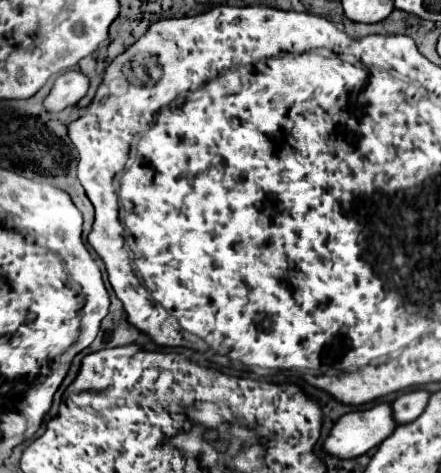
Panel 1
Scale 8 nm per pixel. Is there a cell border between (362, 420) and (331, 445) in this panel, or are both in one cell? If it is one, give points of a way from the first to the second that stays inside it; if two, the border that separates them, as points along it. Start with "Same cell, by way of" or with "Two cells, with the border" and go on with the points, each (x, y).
Same cell, by way of (335, 446)

